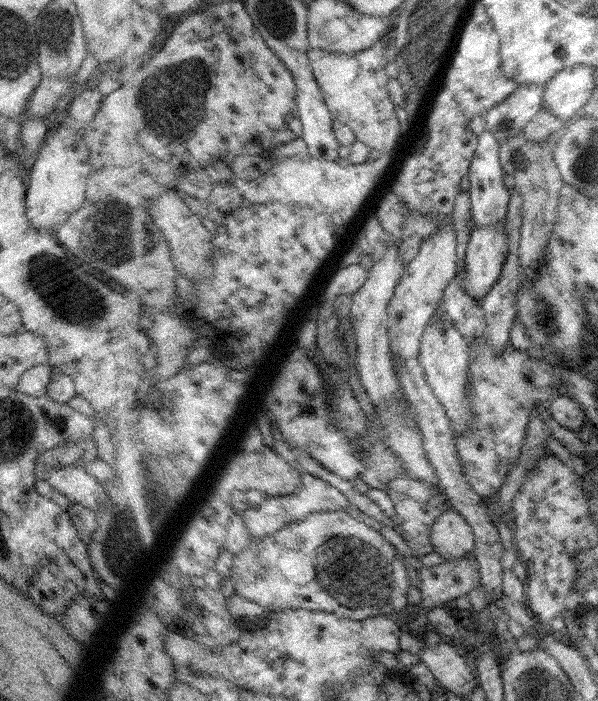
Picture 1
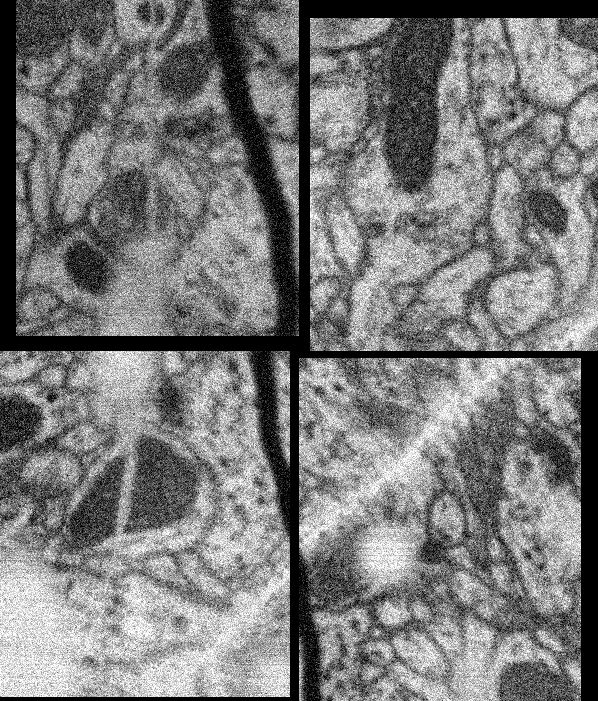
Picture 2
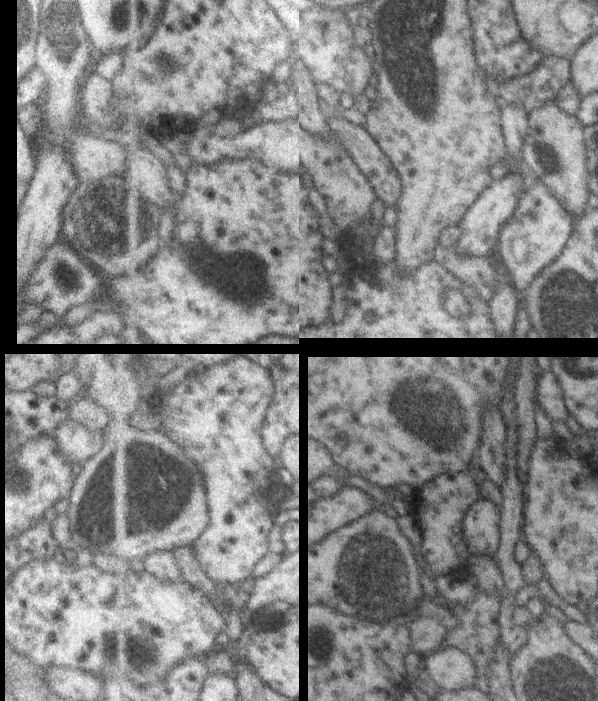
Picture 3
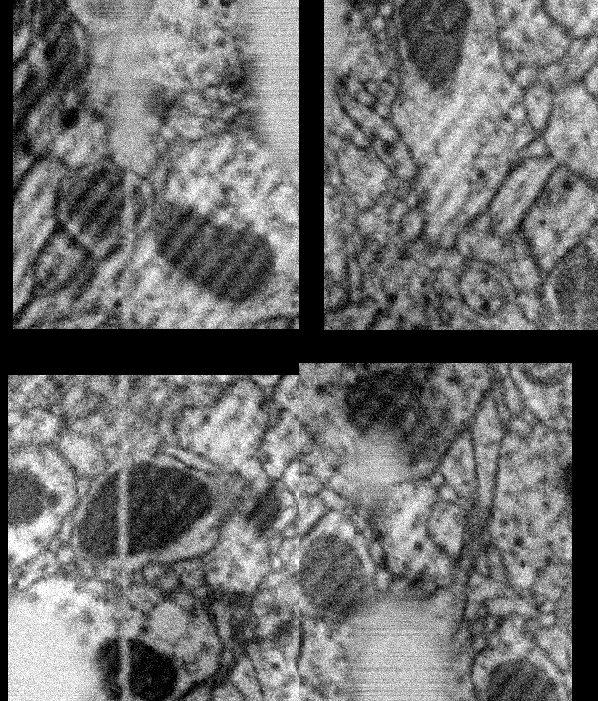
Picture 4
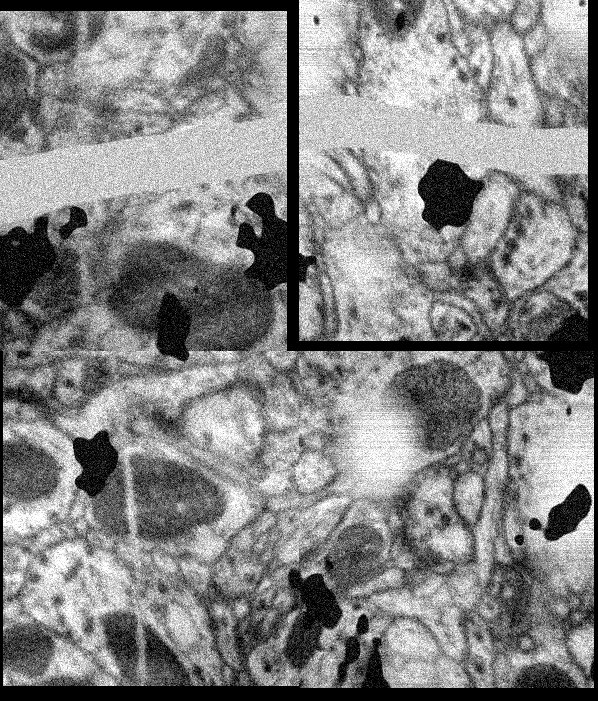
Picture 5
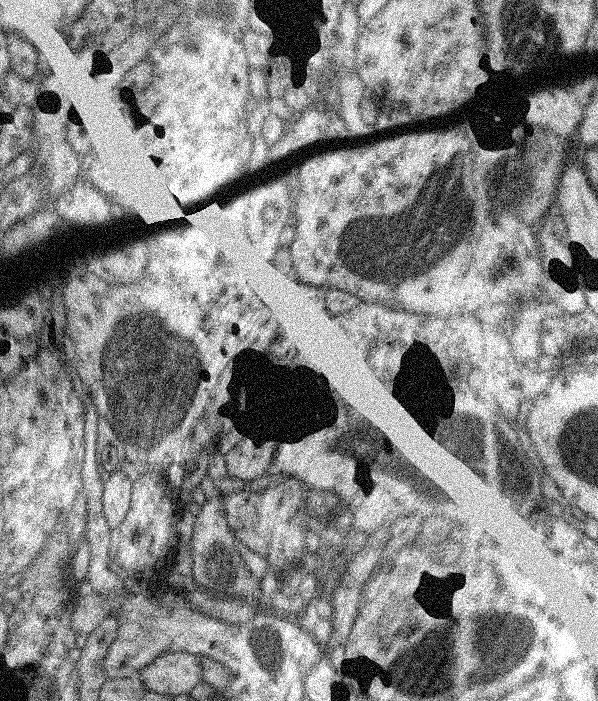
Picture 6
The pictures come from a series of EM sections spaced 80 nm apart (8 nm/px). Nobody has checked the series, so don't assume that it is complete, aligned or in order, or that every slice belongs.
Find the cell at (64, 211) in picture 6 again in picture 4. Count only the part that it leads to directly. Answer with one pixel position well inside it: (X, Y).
(523, 189)

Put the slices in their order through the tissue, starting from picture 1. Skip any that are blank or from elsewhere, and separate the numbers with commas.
1, 2, 3, 4, 5, 6

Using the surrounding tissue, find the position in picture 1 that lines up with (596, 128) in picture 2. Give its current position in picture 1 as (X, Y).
(579, 89)

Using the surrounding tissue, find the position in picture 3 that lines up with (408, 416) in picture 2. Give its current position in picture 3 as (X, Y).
(453, 410)

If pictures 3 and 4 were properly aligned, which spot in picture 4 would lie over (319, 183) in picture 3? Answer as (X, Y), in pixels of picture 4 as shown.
(344, 175)

